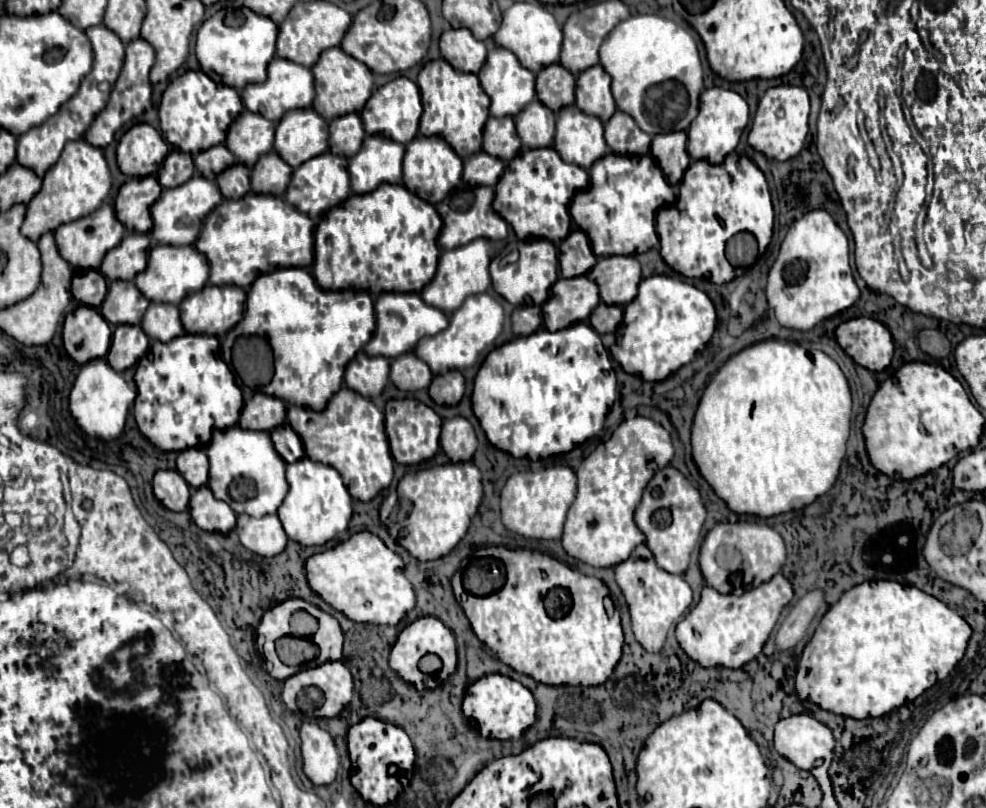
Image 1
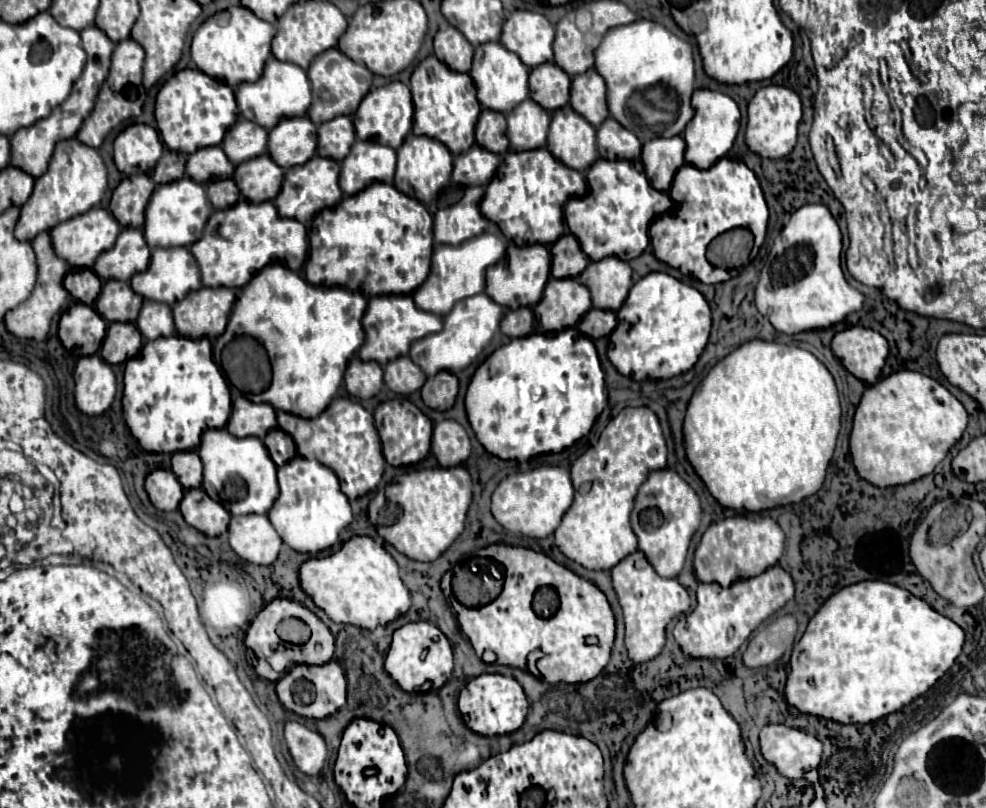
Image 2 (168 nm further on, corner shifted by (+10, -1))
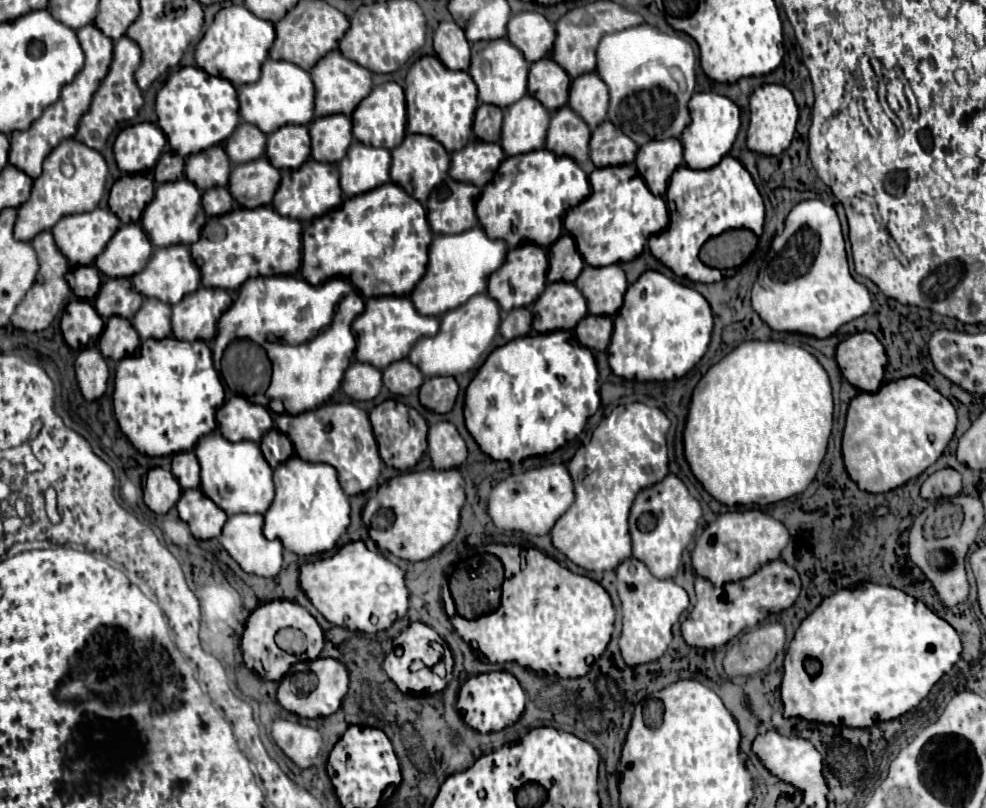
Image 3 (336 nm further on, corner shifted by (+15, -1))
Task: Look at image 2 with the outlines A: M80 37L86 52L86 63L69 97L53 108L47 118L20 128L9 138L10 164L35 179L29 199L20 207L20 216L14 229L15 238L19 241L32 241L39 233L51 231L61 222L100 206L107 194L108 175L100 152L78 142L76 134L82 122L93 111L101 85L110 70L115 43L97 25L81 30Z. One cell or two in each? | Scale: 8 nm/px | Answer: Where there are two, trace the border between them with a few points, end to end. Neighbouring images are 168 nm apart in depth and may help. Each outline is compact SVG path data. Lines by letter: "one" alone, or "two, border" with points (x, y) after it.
A: two, border (75, 137), (61, 139), (54, 146), (47, 169), (35, 179)

